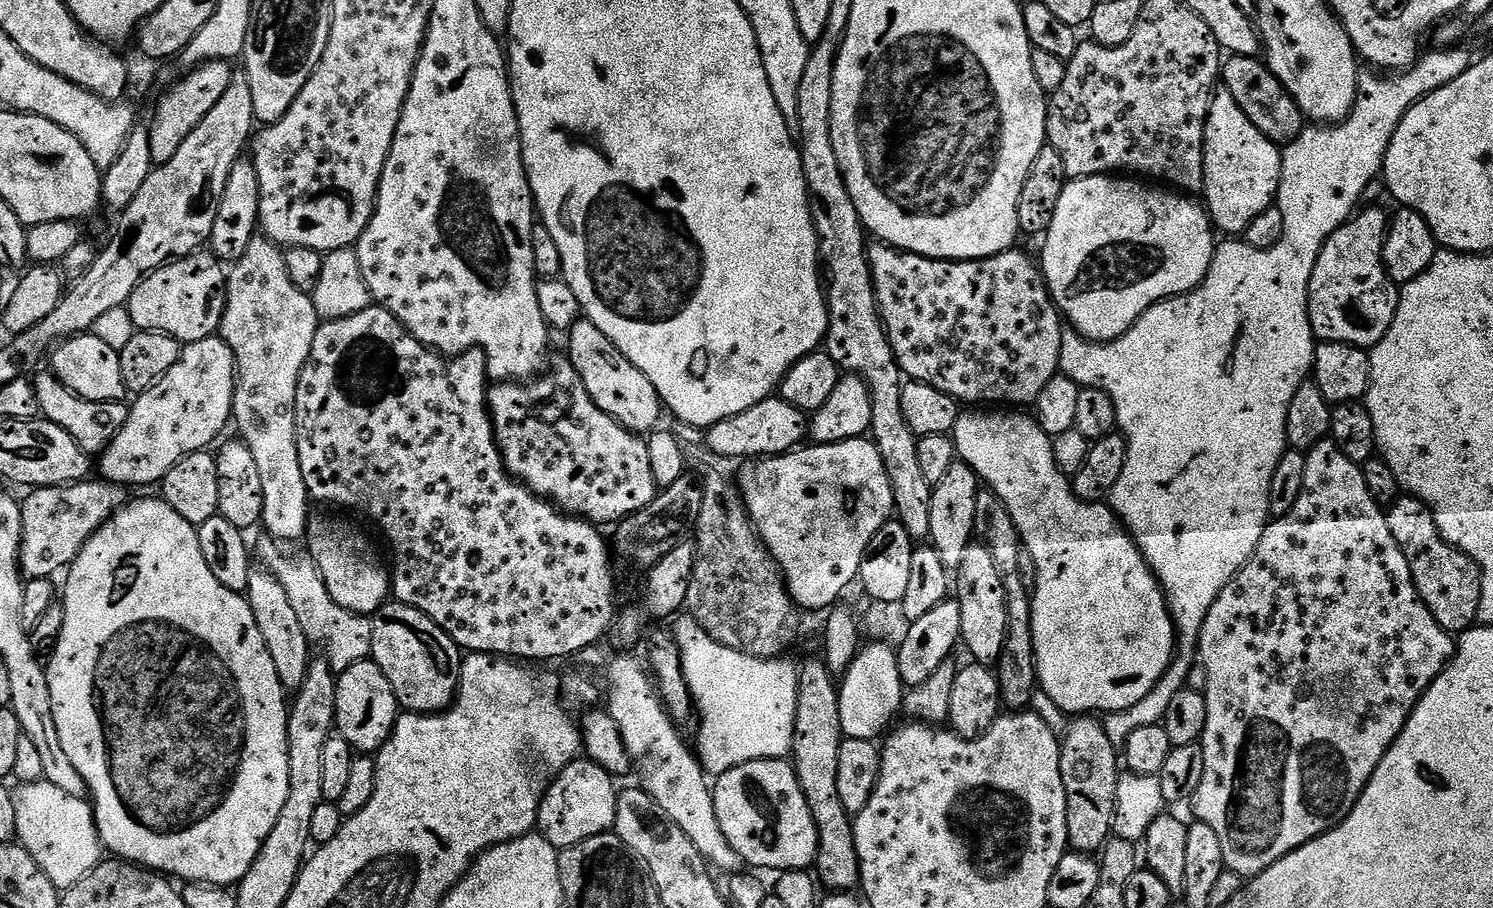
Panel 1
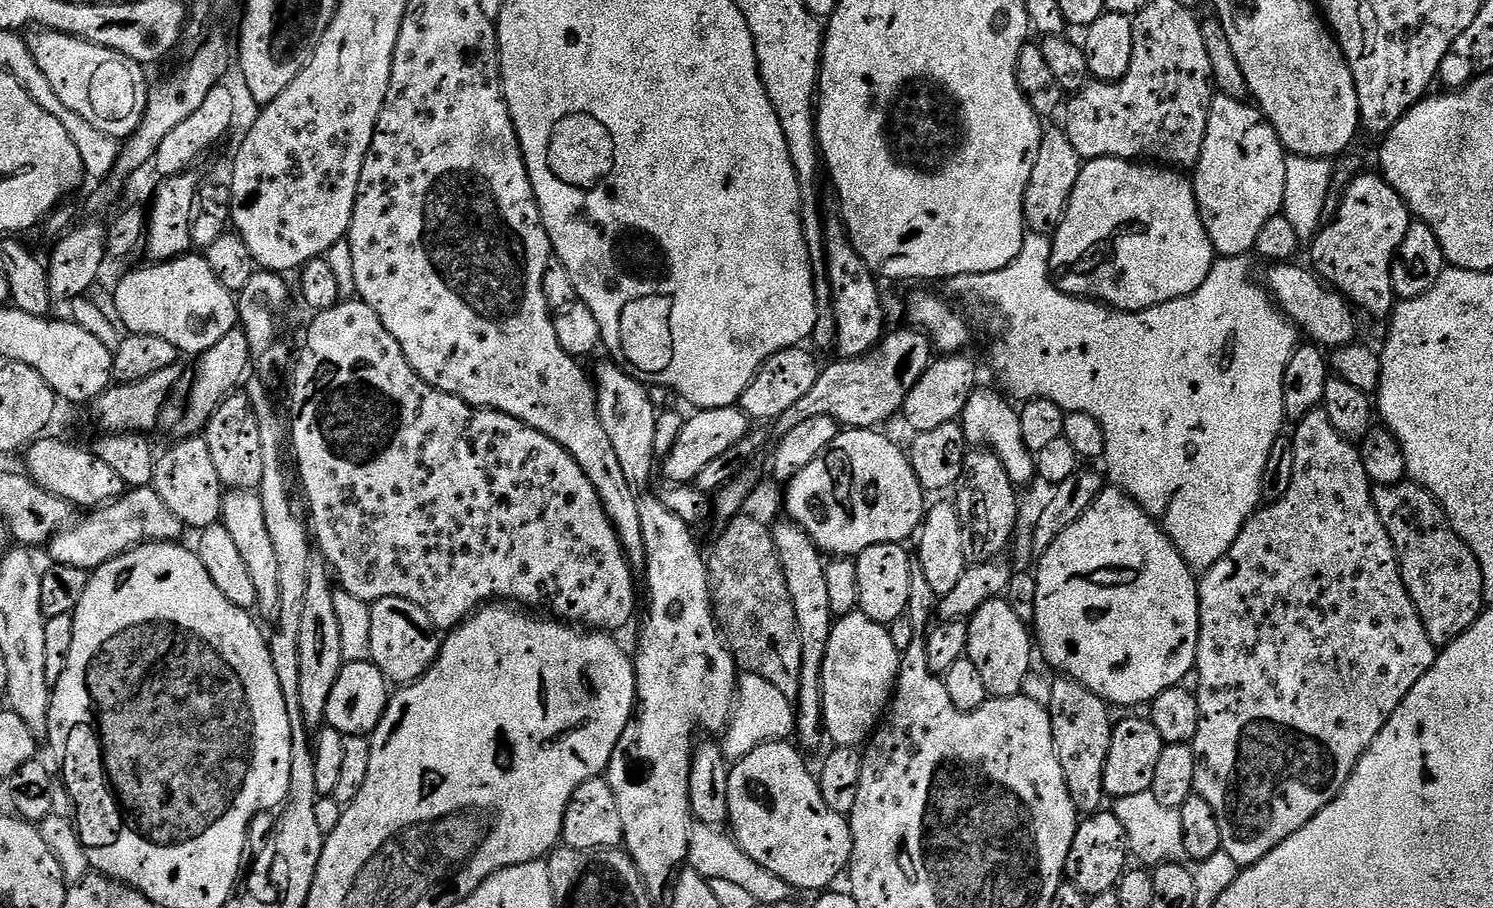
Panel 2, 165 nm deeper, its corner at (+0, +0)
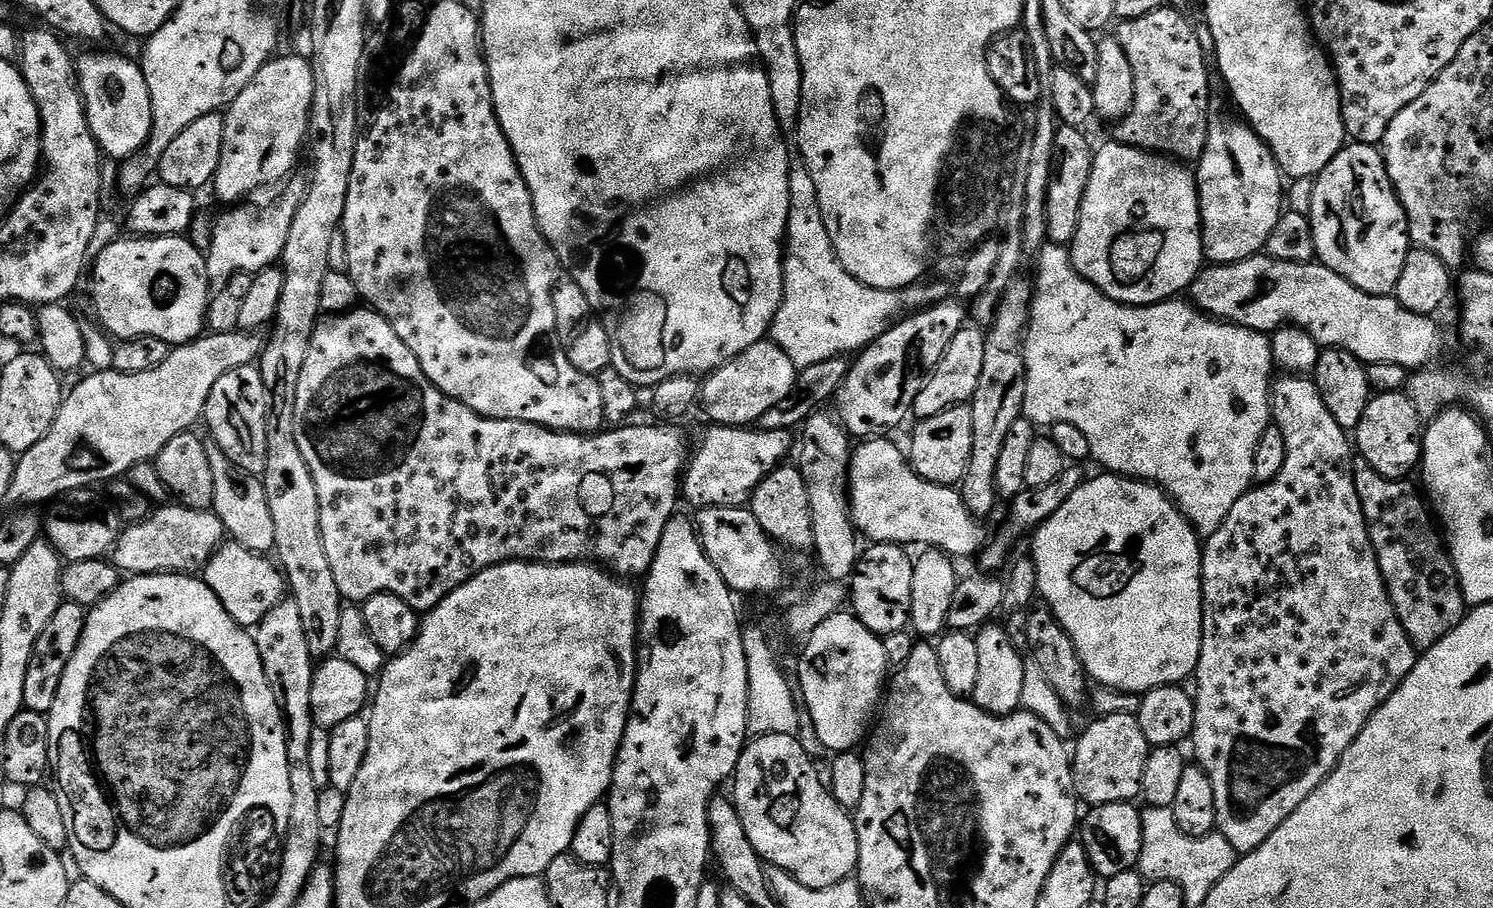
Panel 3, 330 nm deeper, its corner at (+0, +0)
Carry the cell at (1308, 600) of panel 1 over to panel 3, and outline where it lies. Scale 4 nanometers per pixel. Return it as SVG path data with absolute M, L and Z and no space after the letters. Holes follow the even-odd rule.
M1287 374L1281 375L1272 386L1272 420L1274 421L1275 428L1282 430L1282 438L1286 438L1286 463L1282 465L1282 474L1278 474L1278 478L1274 478L1269 484L1253 486L1249 488L1246 494L1242 494L1242 498L1238 498L1238 502L1234 502L1230 514L1226 514L1226 522L1222 522L1222 526L1218 526L1218 530L1214 530L1214 534L1207 537L1206 543L1202 548L1204 633L1202 634L1202 646L1200 647L1198 666L1194 673L1198 680L1198 690L1194 693L1196 717L1194 718L1194 726L1192 727L1190 745L1192 744L1193 750L1196 751L1195 763L1199 767L1204 768L1206 774L1210 774L1210 783L1214 786L1217 829L1220 835L1226 837L1230 842L1230 846L1234 846L1237 854L1252 852L1258 846L1262 846L1262 842L1266 842L1266 838L1270 838L1270 834L1274 834L1274 830L1278 830L1278 826L1282 826L1282 822L1286 822L1286 818L1290 818L1290 814L1294 814L1294 810L1298 810L1298 806L1302 806L1302 802L1306 802L1306 798L1310 798L1310 794L1314 794L1314 790L1318 790L1321 782L1336 769L1338 762L1342 758L1342 754L1346 754L1346 750L1350 750L1354 738L1358 738L1358 734L1362 734L1362 730L1366 726L1369 718L1388 701L1390 694L1394 694L1394 690L1398 690L1398 686L1408 677L1410 670L1414 670L1418 659L1418 650L1410 642L1410 638L1406 634L1406 630L1394 610L1392 600L1388 596L1388 588L1384 585L1384 579L1378 566L1378 558L1374 554L1374 546L1370 542L1366 518L1362 514L1362 502L1358 502L1358 490L1354 486L1354 478L1352 477L1352 461L1354 459L1353 441L1350 439L1346 429L1338 426L1338 422L1334 422L1334 417L1331 416L1330 410L1326 410L1326 402L1322 402L1322 394L1318 394L1318 386L1316 385L1315 379L1305 378L1303 376L1290 376Z

